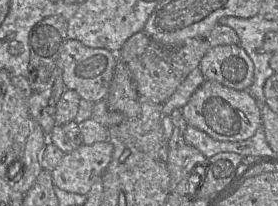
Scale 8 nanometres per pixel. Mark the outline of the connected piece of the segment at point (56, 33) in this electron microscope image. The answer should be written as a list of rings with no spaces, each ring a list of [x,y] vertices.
[[[50,16],[37,23],[29,33],[30,59],[28,64],[28,81],[33,92],[46,88],[53,68],[58,64],[60,54],[67,37],[68,20],[61,16]]]

